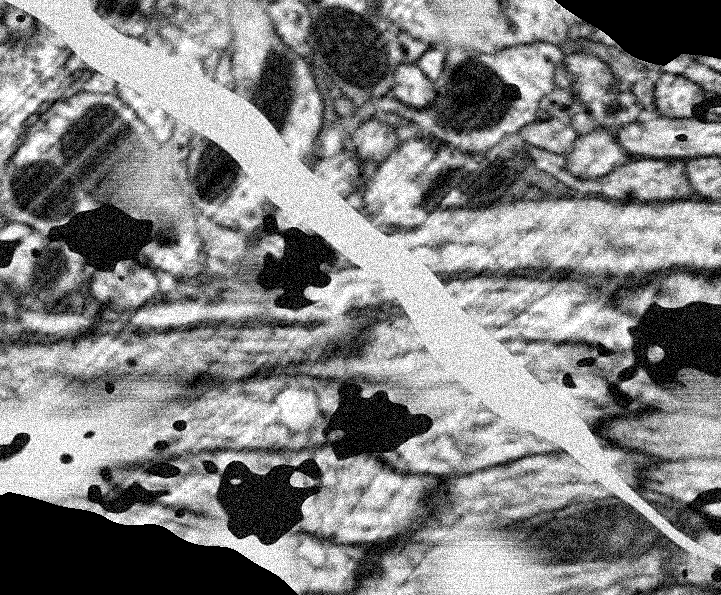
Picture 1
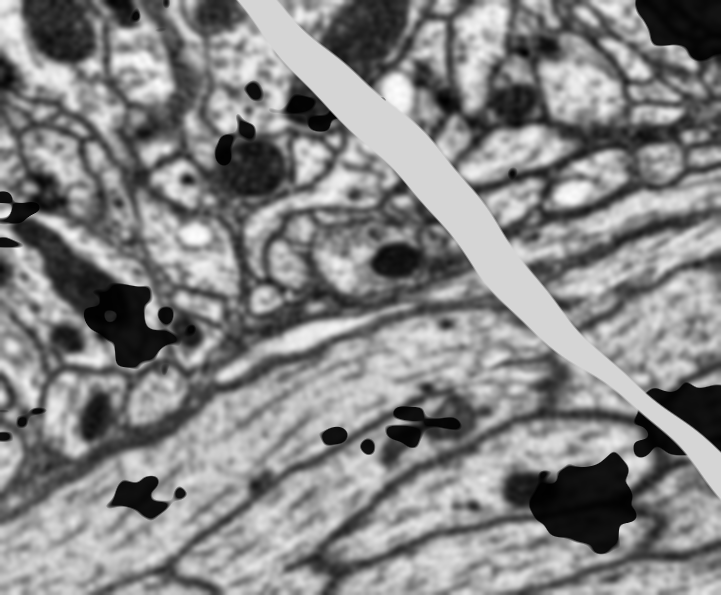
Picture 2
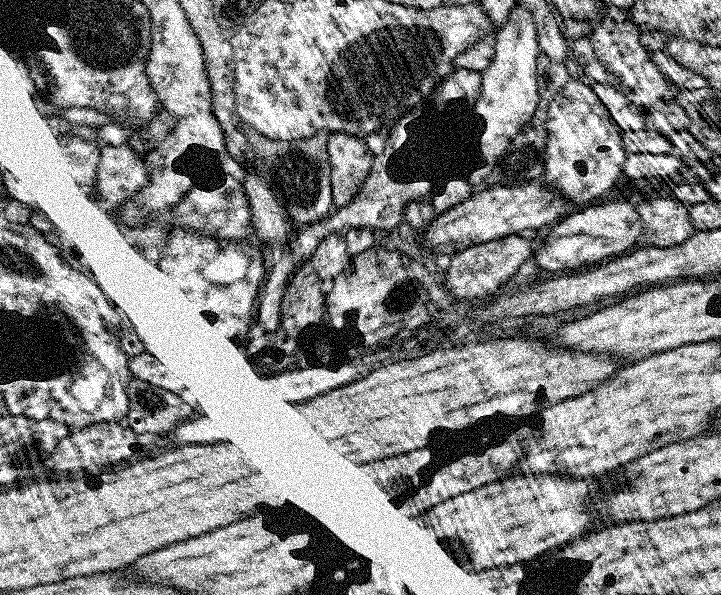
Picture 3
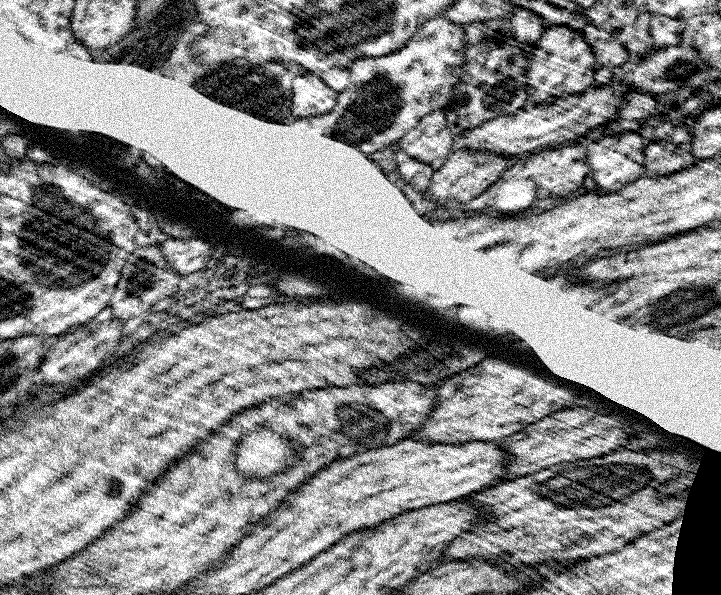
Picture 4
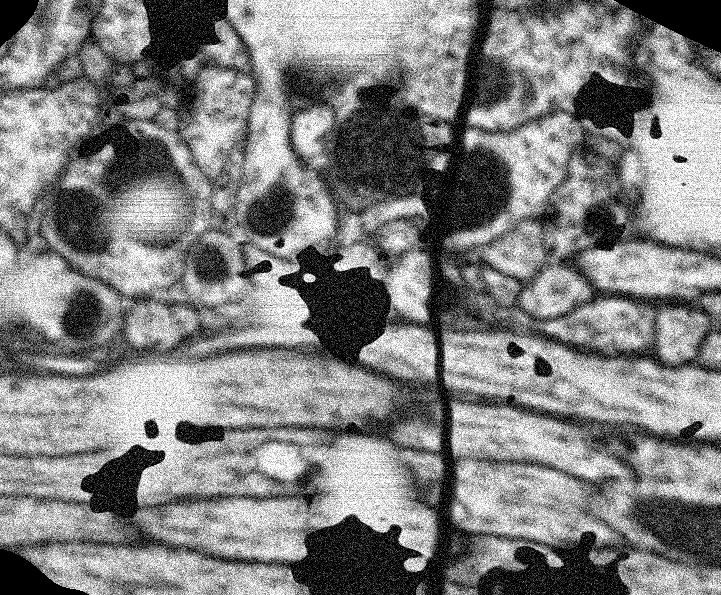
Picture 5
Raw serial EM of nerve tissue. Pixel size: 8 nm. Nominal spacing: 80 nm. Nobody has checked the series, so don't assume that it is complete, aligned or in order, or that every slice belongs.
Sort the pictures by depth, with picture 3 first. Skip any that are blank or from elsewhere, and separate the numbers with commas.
3, 2, 4, 5, 1

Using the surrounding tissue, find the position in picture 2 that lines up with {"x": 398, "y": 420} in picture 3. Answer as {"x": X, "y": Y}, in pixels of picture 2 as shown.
{"x": 406, "y": 367}

